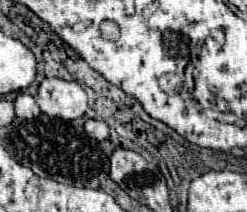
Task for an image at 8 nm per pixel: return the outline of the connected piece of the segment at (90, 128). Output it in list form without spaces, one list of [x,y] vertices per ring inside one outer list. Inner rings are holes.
[[[89,119],[85,123],[85,131],[91,139],[97,139],[97,141],[105,141],[109,139],[109,127],[105,121],[95,121],[95,119]]]

